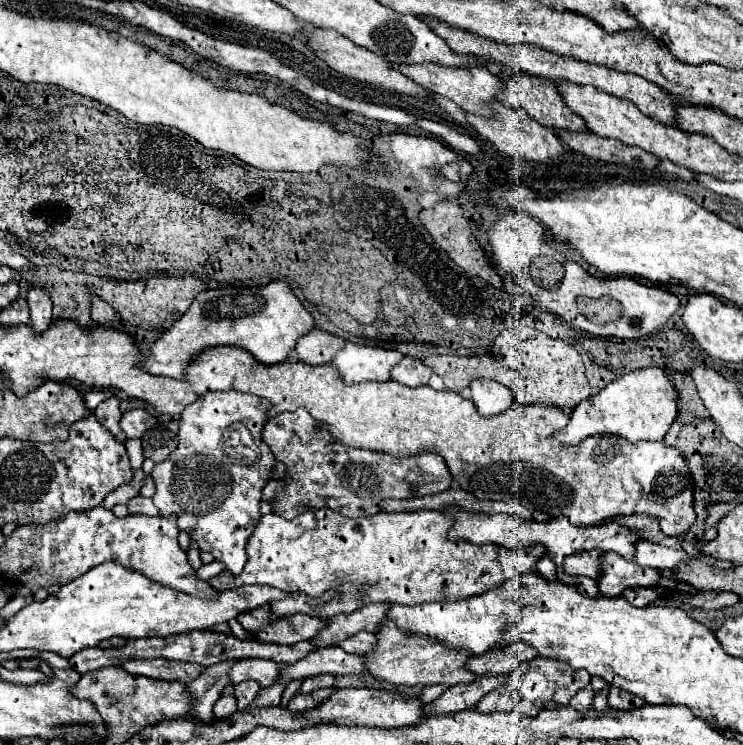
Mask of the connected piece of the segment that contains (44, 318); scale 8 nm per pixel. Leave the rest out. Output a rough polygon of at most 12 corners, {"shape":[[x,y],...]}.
{"shape":[[31,286],[27,302],[31,326],[37,332],[51,324],[53,308],[49,292]]}

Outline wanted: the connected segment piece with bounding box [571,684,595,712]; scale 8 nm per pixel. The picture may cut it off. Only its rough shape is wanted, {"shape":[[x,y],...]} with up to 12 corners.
{"shape":[[591,684],[571,698],[571,706],[579,708],[591,708],[593,688]]}

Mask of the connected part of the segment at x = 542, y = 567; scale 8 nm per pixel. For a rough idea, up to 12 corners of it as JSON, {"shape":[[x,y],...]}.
{"shape":[[541,558],[537,568],[549,582],[557,580],[555,564],[549,558]]}

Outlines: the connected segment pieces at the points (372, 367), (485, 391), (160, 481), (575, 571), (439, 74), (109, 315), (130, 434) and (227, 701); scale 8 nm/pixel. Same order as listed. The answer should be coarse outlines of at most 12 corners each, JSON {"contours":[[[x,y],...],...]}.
{"contours":[[[347,342],[331,362],[349,384],[387,382],[397,350]],[[473,380],[471,400],[481,416],[513,404],[511,390],[495,380]],[[207,392],[151,472],[159,514],[231,574],[275,456],[259,398]],[[599,550],[567,556],[563,568],[571,576],[601,576]],[[395,64],[427,92],[489,116],[501,80],[485,66]],[[91,296],[91,320],[111,326],[115,310],[99,296]],[[129,410],[121,418],[127,438],[141,438],[157,418],[145,410]],[[231,694],[215,702],[213,712],[217,718],[231,716],[237,702]]]}

